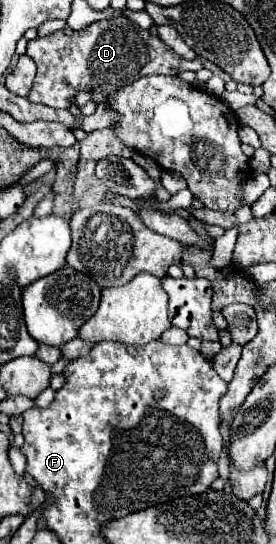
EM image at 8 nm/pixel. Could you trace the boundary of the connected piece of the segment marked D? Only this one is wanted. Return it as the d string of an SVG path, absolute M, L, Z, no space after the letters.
M125 17L97 21L81 31L65 27L47 37L37 37L29 41L27 55L37 63L35 83L27 99L31 99L31 103L63 109L71 107L71 99L79 91L93 91L99 87L105 97L111 97L119 87L145 75L179 75L181 71L199 71L203 67L199 59L183 61L157 35L151 35Z

